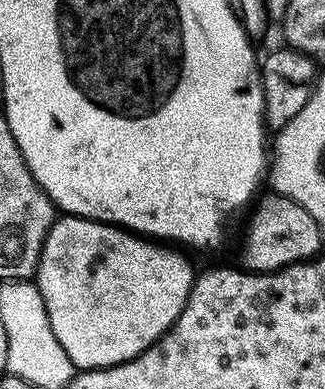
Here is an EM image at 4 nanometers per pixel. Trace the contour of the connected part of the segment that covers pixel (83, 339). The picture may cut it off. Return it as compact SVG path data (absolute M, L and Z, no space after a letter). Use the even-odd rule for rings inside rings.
M68 214L55 218L40 253L36 286L38 292L42 294L42 300L48 313L48 321L52 325L52 333L56 333L56 341L60 341L60 345L64 345L64 353L68 353L75 368L96 371L100 367L115 367L126 363L140 353L144 353L144 349L151 347L178 320L196 278L196 270L194 271L193 265L181 253L183 254L181 250L175 249L173 246L163 245L161 242L135 235L133 231L128 231L124 227L116 227L112 223L101 223L95 219L85 219L79 215Z

